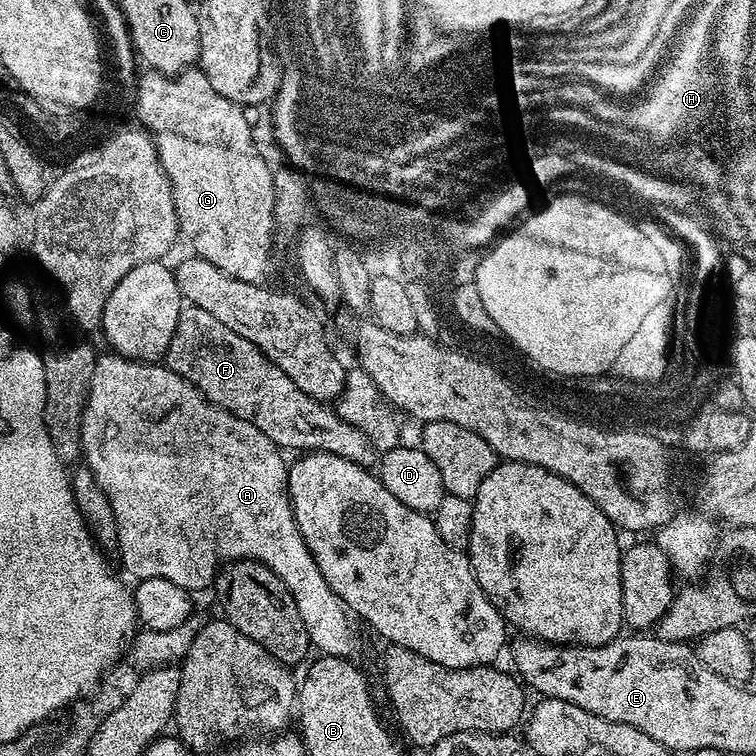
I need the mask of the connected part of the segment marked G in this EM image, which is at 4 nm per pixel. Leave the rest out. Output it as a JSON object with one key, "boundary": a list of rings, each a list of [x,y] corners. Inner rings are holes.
{"boundary":[[[144,70],[139,73],[137,82],[139,93],[139,105],[135,108],[135,119],[139,121],[145,132],[151,136],[156,144],[156,153],[160,159],[164,173],[168,175],[168,181],[172,183],[172,193],[174,194],[174,206],[178,214],[180,231],[183,239],[192,243],[191,251],[197,257],[205,259],[206,262],[213,263],[218,270],[242,282],[263,285],[266,278],[272,272],[272,232],[277,231],[277,224],[273,220],[273,208],[275,206],[275,182],[273,180],[273,169],[268,169],[268,164],[264,161],[264,156],[260,153],[260,148],[256,145],[256,140],[252,137],[252,128],[248,125],[249,114],[243,107],[224,98],[210,86],[206,74],[199,70],[185,70],[175,76],[167,76],[161,72]]]}

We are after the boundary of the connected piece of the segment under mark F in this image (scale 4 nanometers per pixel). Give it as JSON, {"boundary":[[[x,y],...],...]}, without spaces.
{"boundary":[[[193,306],[181,307],[174,338],[170,338],[166,366],[190,381],[212,404],[217,404],[222,410],[234,414],[240,420],[258,426],[258,430],[262,430],[262,434],[266,434],[266,438],[270,438],[270,442],[274,442],[281,450],[300,448],[296,450],[301,453],[329,452],[338,454],[355,464],[361,464],[363,468],[373,467],[374,449],[366,434],[362,434],[362,430],[350,426],[350,422],[346,422],[336,413],[335,407],[308,397],[282,369],[274,364],[270,357],[266,356],[262,349],[254,346],[253,342],[247,341],[246,338],[239,337],[206,310]]]}

